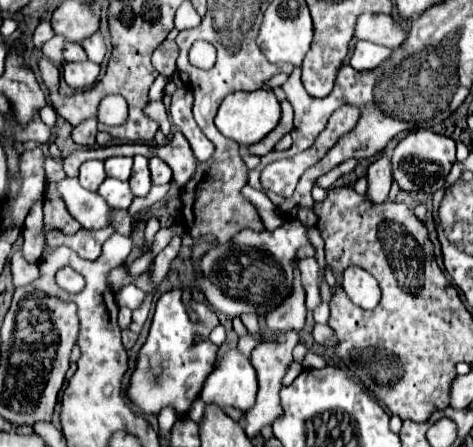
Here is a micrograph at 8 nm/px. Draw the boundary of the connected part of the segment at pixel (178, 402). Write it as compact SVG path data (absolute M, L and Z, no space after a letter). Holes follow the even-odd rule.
M172 289L160 295L160 299L156 301L148 339L138 351L136 369L130 377L130 385L126 391L130 401L140 407L140 413L146 419L156 417L164 407L172 407L174 413L178 413L178 417L182 419L194 399L198 399L208 373L214 371L218 345L214 345L208 335L220 321L208 305L196 301L190 307L198 315L198 321L190 321L188 311L180 301L180 295L180 289ZM196 335L200 335L202 341L196 343Z

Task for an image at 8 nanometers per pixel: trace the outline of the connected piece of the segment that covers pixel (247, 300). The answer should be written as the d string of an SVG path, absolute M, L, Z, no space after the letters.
M286 221L282 227L262 233L244 229L232 241L210 249L208 255L202 257L198 263L202 277L196 279L196 283L210 305L224 315L236 317L246 311L258 311L258 315L264 317L290 293L296 249L306 243L306 227L296 221Z

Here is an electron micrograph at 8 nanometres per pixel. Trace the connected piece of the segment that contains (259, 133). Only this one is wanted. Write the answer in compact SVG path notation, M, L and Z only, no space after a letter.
M236 91L236 93L230 93L222 103L220 103L220 109L218 109L218 115L216 115L216 127L218 131L240 143L240 145L252 145L252 143L258 143L260 139L264 139L280 121L280 103L276 99L276 95L272 91Z

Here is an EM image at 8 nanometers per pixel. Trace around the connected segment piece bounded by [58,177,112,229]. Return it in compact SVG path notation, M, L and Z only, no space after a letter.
M62 179L58 181L58 193L62 195L68 213L84 227L84 229L104 229L108 225L112 209L98 195L86 191L78 179Z

